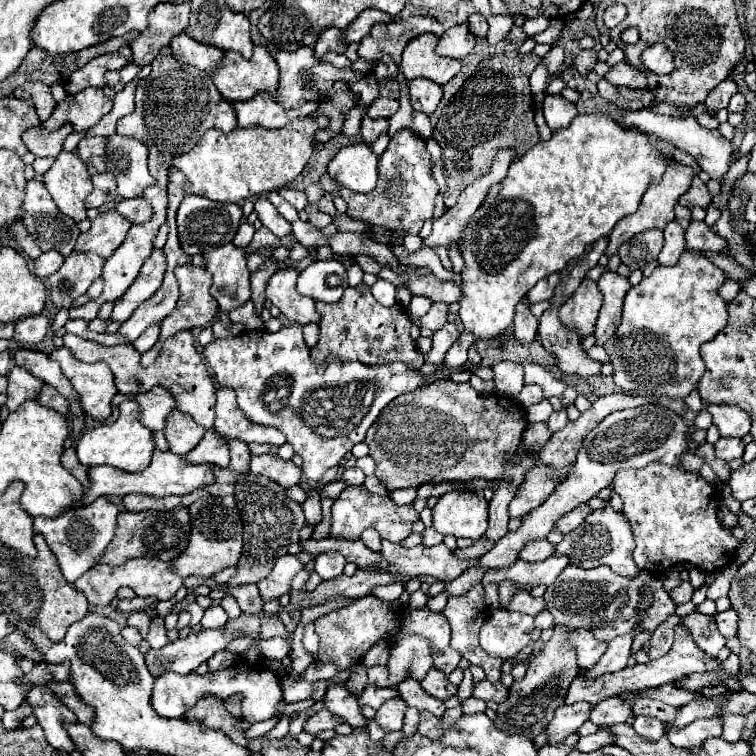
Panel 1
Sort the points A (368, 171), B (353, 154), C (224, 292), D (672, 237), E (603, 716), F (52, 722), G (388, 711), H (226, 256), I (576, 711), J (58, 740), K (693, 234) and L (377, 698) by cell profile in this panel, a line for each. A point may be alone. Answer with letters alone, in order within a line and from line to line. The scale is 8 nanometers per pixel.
A B
C H
D
E
F J
G
I
K
L

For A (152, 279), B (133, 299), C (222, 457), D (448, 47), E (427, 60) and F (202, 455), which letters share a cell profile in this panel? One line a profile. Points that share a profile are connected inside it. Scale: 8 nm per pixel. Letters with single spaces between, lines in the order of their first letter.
A B
C F
D
E

